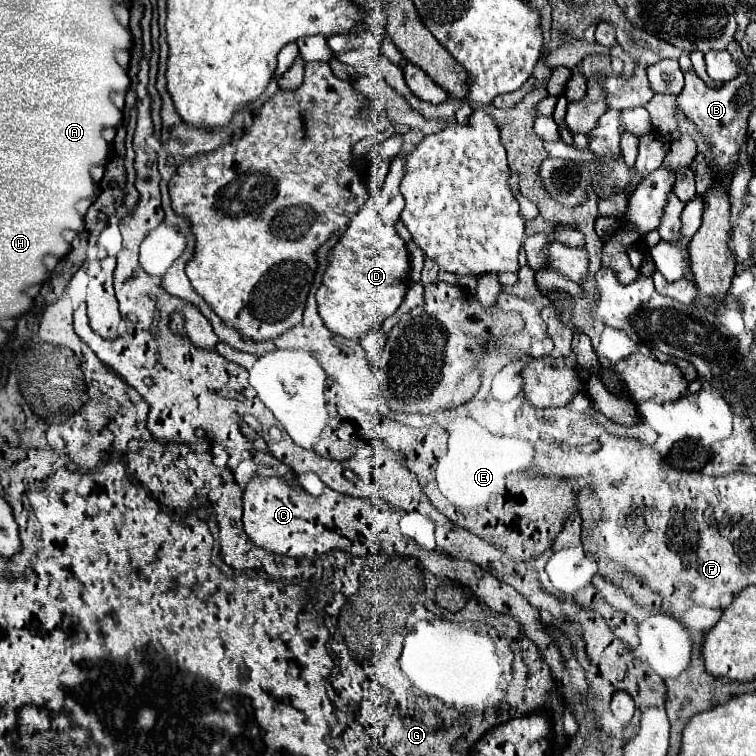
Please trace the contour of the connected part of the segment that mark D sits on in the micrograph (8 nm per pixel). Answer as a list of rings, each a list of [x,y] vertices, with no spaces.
[[[396,156],[390,162],[390,172],[382,192],[366,200],[332,250],[322,286],[316,292],[316,300],[324,324],[330,326],[334,334],[344,338],[364,338],[378,322],[384,322],[390,314],[394,314],[404,300],[410,286],[410,264],[404,240],[394,230],[394,224],[404,210],[404,198],[400,192],[404,174],[404,158]]]

